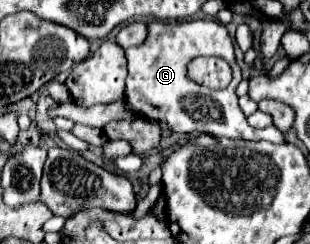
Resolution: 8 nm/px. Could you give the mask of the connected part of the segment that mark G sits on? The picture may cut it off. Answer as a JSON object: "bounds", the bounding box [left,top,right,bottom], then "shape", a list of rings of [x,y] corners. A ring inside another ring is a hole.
{"bounds":[126,20,284,142],"shape":[[[152,20],[148,26],[148,38],[140,46],[126,50],[128,58],[128,80],[126,80],[126,102],[132,106],[134,114],[150,120],[168,122],[170,132],[182,134],[210,134],[210,136],[230,136],[244,140],[268,140],[284,142],[284,136],[276,126],[256,130],[248,126],[244,114],[240,114],[236,86],[240,84],[240,68],[234,58],[232,40],[224,24],[216,20],[186,20],[186,22],[160,22]],[[196,56],[220,56],[232,68],[232,82],[224,90],[206,90],[206,86],[196,86],[188,78],[188,62]]]}

